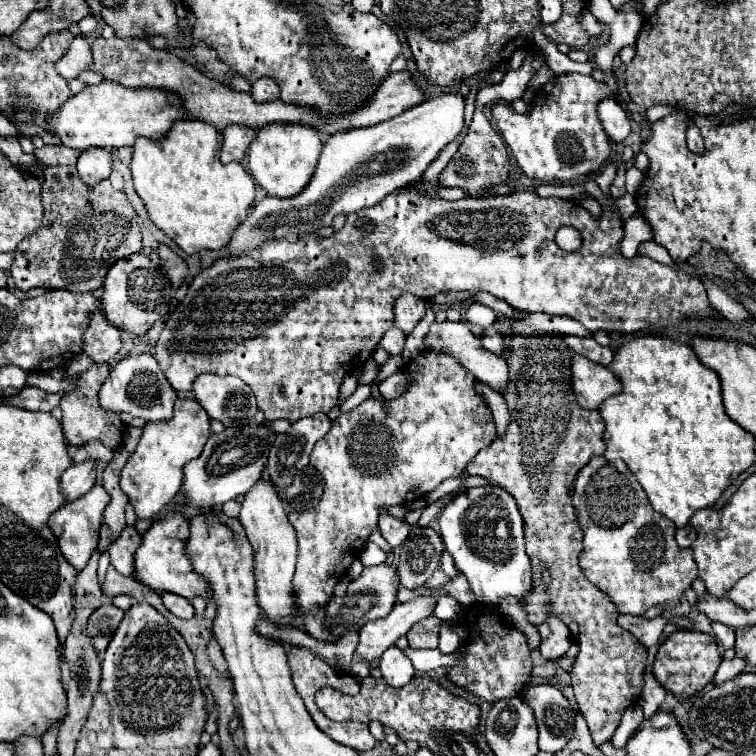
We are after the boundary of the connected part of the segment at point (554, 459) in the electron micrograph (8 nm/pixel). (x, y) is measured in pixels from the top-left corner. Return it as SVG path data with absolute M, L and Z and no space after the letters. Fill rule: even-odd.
M505 352L503 354L509 362L509 388L503 392L507 406L511 410L511 424L507 428L507 434L501 440L493 440L491 446L483 448L467 466L467 474L481 474L489 478L491 482L503 486L515 500L521 510L521 516L525 520L525 544L527 554L533 564L533 592L523 600L527 618L533 626L541 624L547 618L545 604L553 604L553 614L559 616L567 628L571 630L575 642L579 644L577 664L573 664L571 686L575 692L575 700L579 704L579 712L585 716L593 744L599 748L603 742L611 740L613 732L617 730L623 712L633 706L641 694L643 688L643 670L647 664L647 648L639 644L639 640L617 626L617 608L611 604L611 600L597 590L581 572L577 564L577 556L583 550L583 532L577 524L575 510L571 506L571 498L567 496L567 490L573 486L577 472L581 466L589 462L591 456L603 454L605 444L601 440L603 422L597 410L585 410L579 408L575 402L575 396L571 392L571 374L569 374L569 354L533 354L533 352ZM547 566L551 568L551 590L545 592L545 586L541 586L539 568Z

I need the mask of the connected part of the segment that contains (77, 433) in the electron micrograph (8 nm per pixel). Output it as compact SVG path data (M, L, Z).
M93 364L87 372L83 372L77 378L77 390L61 396L61 404L59 404L63 410L61 428L63 428L65 440L71 446L83 446L85 442L99 440L107 448L117 450L123 444L125 424L119 420L119 416L115 412L109 412L109 410L101 408L101 404L99 404L99 390L101 390L101 384L105 382L107 374L109 374L109 364Z

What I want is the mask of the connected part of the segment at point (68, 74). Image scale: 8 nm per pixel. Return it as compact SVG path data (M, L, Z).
M75 36L67 54L55 62L57 74L61 74L65 80L77 78L79 72L87 70L87 64L91 62L91 52L89 52L89 42L85 36Z

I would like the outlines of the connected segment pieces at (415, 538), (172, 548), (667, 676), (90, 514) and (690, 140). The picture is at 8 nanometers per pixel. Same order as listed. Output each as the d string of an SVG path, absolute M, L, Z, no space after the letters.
M413 526L399 554L399 578L405 588L423 586L437 570L443 554L441 536L429 526Z
M169 514L161 520L155 520L153 526L143 534L143 540L135 552L135 578L159 592L175 592L185 598L205 596L209 598L211 592L207 590L207 582L193 574L189 558L185 558L185 540L189 536L189 518L179 514Z
M677 630L659 646L653 664L653 674L675 696L689 698L695 692L699 692L707 682L713 680L719 664L721 664L721 656L713 636L693 630Z
M93 486L87 494L83 494L81 498L61 506L51 518L49 518L49 528L53 530L59 550L63 552L65 560L75 568L75 570L83 570L87 560L91 558L95 544L99 542L99 528L101 528L101 514L105 510L105 506L109 504L109 494L101 488L101 486Z
M691 124L689 130L687 130L687 146L689 146L689 150L695 152L695 154L701 154L701 152L703 152L703 138L701 138L699 130L697 130L693 124Z

